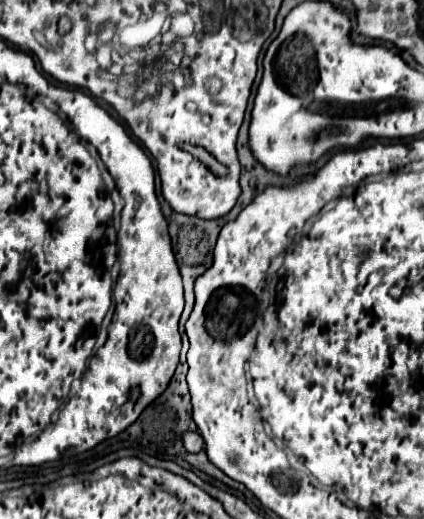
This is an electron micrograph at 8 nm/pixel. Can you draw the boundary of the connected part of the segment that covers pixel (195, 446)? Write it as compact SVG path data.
M185 432L183 434L183 446L187 452L201 452L203 450L203 438L197 432Z

